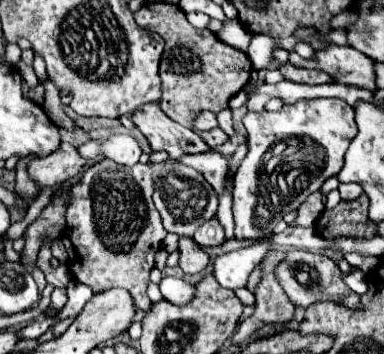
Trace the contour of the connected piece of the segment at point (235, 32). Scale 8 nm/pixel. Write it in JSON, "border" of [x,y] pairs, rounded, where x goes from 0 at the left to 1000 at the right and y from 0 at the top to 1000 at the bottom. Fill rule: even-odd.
{"border":[[[589,56],[583,62],[583,79],[568,90],[568,107],[583,113],[589,124],[641,147],[646,141],[646,124],[651,124],[651,90],[620,62],[620,56]]]}

